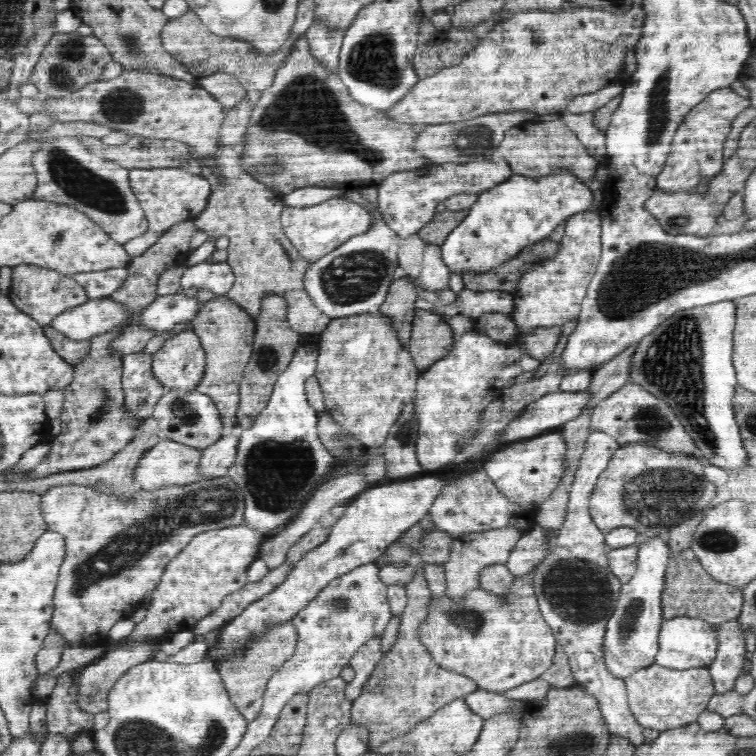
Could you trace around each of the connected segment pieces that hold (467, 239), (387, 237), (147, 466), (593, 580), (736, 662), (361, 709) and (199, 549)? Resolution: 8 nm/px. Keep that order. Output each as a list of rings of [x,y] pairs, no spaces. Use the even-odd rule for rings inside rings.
[[[564,169],[558,174],[542,176],[534,179],[513,174],[509,180],[494,186],[492,189],[478,196],[476,204],[468,210],[468,216],[450,232],[443,240],[442,259],[448,265],[451,273],[458,273],[462,278],[464,273],[474,271],[483,273],[484,271],[496,268],[512,258],[516,258],[524,248],[538,244],[542,239],[548,238],[552,231],[562,220],[567,220],[570,215],[578,212],[588,211],[594,204],[592,192],[574,174],[565,172]]]
[[[370,214],[372,226],[368,232],[346,240],[333,252],[310,263],[303,283],[315,305],[331,319],[379,312],[396,272],[400,271],[397,234],[379,217]]]
[[[162,440],[152,446],[134,468],[134,484],[139,489],[153,491],[170,485],[185,485],[200,481],[198,464],[203,452],[191,446]]]
[[[601,430],[590,431],[570,486],[566,520],[554,538],[552,549],[535,569],[532,587],[544,621],[551,627],[556,642],[564,649],[576,685],[598,701],[601,715],[612,737],[626,738],[638,748],[645,742],[644,728],[630,710],[625,680],[614,677],[607,670],[606,653],[602,649],[607,623],[616,607],[623,584],[610,570],[605,532],[594,524],[589,513],[589,498],[596,488],[597,480],[620,447],[618,441],[609,434]]]
[[[728,620],[716,628],[718,648],[714,662],[707,667],[712,677],[716,694],[726,694],[734,690],[740,676],[749,675],[743,670],[746,660],[746,640],[740,622]]]
[[[416,565],[413,579],[406,586],[407,606],[401,616],[401,628],[396,642],[388,653],[383,653],[381,662],[370,678],[364,682],[360,696],[352,701],[350,723],[352,726],[365,726],[370,737],[368,752],[377,752],[378,747],[392,738],[408,734],[416,724],[429,719],[445,704],[465,698],[469,692],[478,689],[472,678],[451,673],[434,663],[430,653],[420,640],[420,624],[428,616],[428,606],[432,602],[430,587],[424,577],[424,565]]]
[[[242,523],[238,526],[220,528],[201,532],[165,566],[159,585],[152,592],[146,617],[134,632],[122,642],[103,644],[105,650],[117,647],[140,646],[140,644],[158,644],[169,635],[182,630],[193,630],[205,616],[220,607],[222,600],[230,596],[249,582],[247,570],[260,552],[266,534],[250,528]]]

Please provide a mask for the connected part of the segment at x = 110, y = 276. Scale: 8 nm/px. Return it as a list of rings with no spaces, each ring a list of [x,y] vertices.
[[[127,267],[109,268],[96,272],[80,272],[72,278],[83,286],[87,298],[96,300],[109,297],[126,282],[129,272]]]

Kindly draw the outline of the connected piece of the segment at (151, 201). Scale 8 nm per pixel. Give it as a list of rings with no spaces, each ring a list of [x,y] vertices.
[[[133,168],[129,170],[129,182],[132,193],[139,200],[148,219],[148,230],[142,236],[129,240],[124,249],[130,257],[141,256],[150,246],[172,228],[184,220],[195,220],[206,208],[212,190],[210,182],[200,175],[184,172],[183,168]]]

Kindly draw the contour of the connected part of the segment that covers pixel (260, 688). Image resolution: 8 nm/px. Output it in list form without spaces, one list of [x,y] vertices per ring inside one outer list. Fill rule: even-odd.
[[[284,622],[284,624],[268,630],[266,634],[258,635],[249,642],[245,649],[238,649],[226,660],[216,663],[230,700],[248,722],[253,721],[259,715],[268,681],[286,663],[286,660],[294,655],[296,645],[297,631],[293,622]]]

